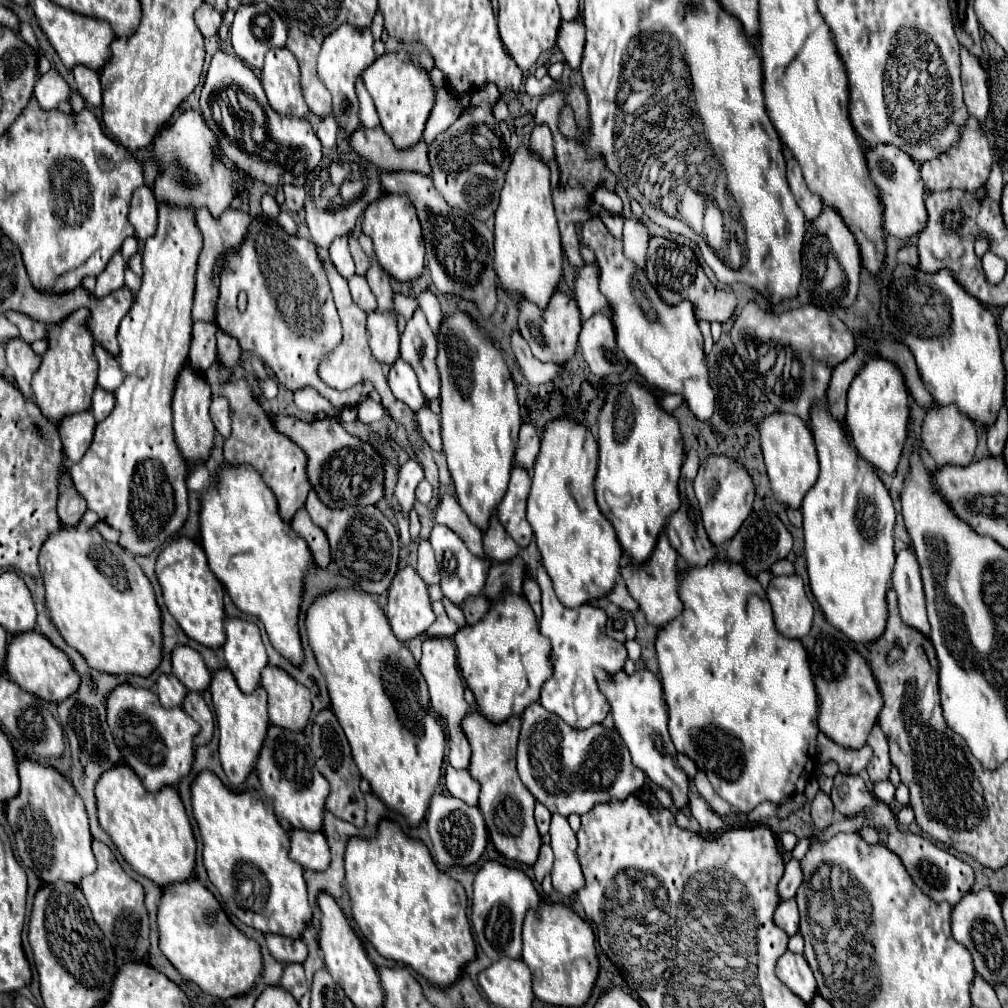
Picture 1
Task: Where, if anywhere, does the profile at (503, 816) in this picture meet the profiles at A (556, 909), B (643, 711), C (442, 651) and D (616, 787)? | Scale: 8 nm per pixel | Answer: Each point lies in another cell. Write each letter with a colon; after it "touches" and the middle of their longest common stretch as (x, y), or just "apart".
A: apart
B: apart
C: touches (467, 739)
D: touches (516, 762)

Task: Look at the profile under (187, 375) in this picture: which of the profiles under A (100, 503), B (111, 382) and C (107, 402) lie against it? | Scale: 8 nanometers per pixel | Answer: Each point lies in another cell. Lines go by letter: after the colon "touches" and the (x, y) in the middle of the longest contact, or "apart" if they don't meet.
A: touches (172, 417)
B: apart
C: apart

